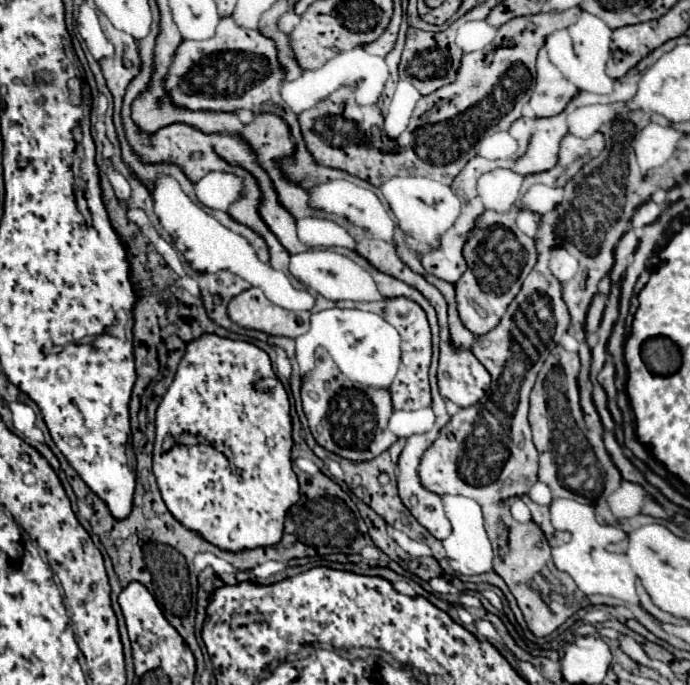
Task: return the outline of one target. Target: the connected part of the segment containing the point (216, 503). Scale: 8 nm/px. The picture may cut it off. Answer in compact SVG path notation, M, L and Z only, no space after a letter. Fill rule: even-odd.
M205 333L187 345L173 383L157 409L153 473L161 497L181 525L229 553L277 545L283 537L285 517L301 497L291 467L289 397L279 379L273 391L255 391L253 385L265 377L277 379L263 349L247 341ZM183 431L203 433L209 441L231 447L235 471L231 471L229 459L211 445L175 443L161 451L165 435Z

